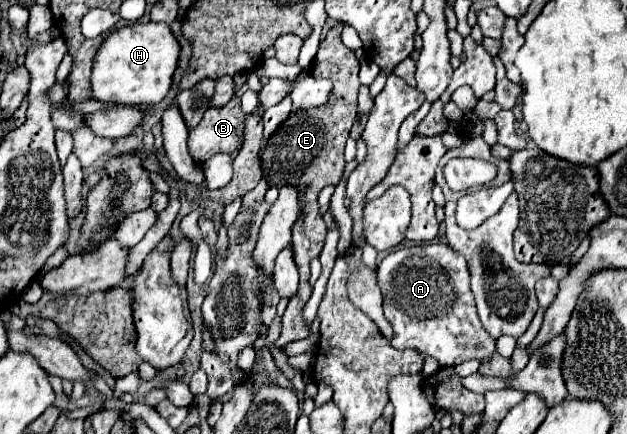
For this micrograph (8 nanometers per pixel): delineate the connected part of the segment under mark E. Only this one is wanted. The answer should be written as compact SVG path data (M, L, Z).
M338 21L326 33L324 41L319 45L314 61L310 65L310 73L314 77L324 77L324 79L330 79L334 83L328 101L320 107L314 107L314 109L298 109L296 113L290 113L288 119L274 131L274 137L270 137L266 141L264 149L260 153L264 179L270 185L278 185L278 187L292 185L300 193L300 217L292 227L292 251L294 251L294 261L296 261L298 271L300 271L300 287L298 287L296 295L292 295L292 299L290 299L290 303L282 315L280 337L274 341L274 347L270 349L278 369L292 381L298 395L304 393L302 373L288 365L288 357L280 351L280 347L290 343L290 341L304 339L310 335L308 325L302 321L302 307L312 293L312 287L308 283L310 261L320 255L320 251L324 247L326 233L328 233L328 229L320 217L316 197L318 197L322 187L338 185L338 181L344 173L344 165L346 165L344 143L346 143L350 127L356 119L356 101L358 101L358 89L360 89L360 79L358 79L360 63L358 63L354 51L345 47L342 39L340 39L344 27L346 27L346 23Z

